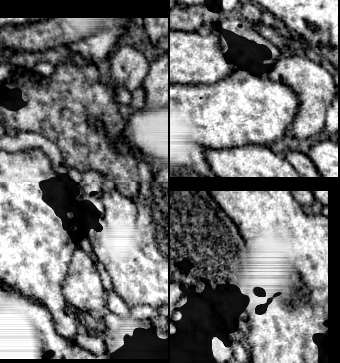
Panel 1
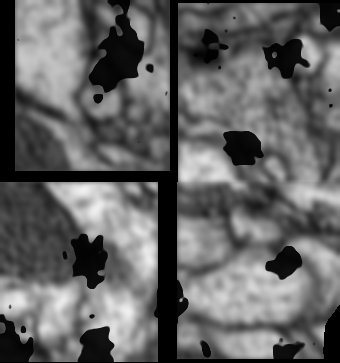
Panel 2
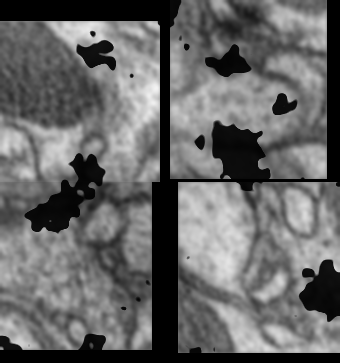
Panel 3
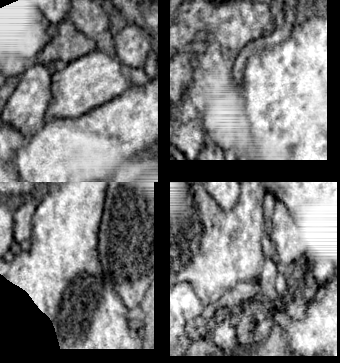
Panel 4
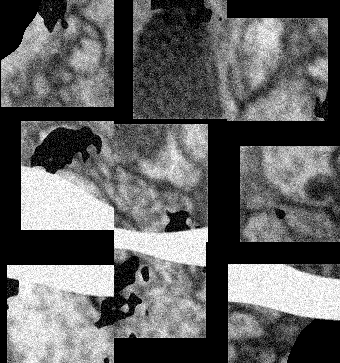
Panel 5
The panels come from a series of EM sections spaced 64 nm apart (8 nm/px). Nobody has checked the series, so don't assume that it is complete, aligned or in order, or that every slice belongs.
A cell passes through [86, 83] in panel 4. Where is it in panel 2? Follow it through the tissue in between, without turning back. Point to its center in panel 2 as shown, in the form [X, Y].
[196, 243]

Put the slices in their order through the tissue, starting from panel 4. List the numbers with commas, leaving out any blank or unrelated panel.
4, 1, 2, 3, 5

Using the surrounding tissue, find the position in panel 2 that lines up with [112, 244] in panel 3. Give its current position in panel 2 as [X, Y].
[309, 79]

